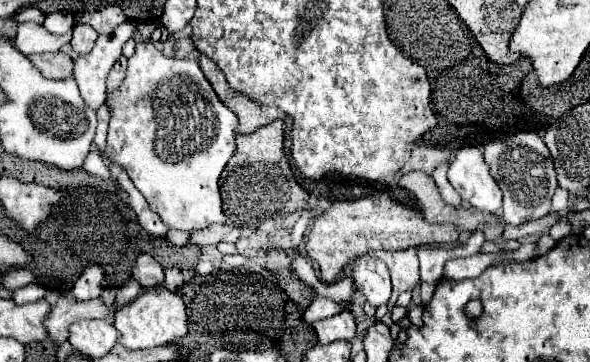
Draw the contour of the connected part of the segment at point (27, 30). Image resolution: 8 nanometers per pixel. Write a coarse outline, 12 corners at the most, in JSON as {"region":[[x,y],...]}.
{"region":[[36,22],[18,24],[16,48],[24,54],[56,52],[72,31],[53,35]]}

